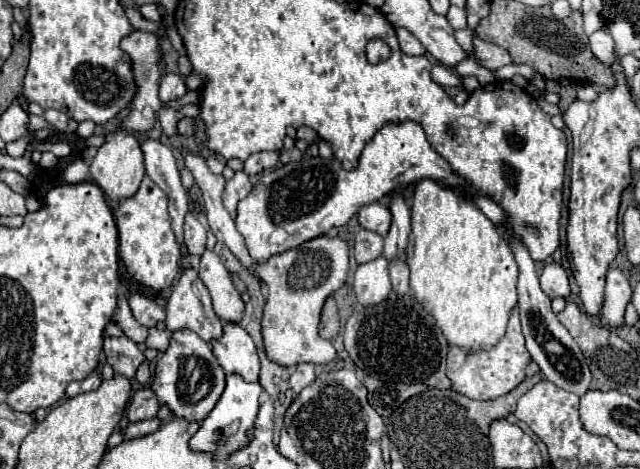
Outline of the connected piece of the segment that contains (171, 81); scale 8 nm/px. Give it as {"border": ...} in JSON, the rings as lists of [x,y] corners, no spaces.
{"border":[[[166,74],[160,82],[160,100],[168,102],[168,100],[178,100],[186,94],[186,84],[184,84],[184,76],[178,74]]]}

